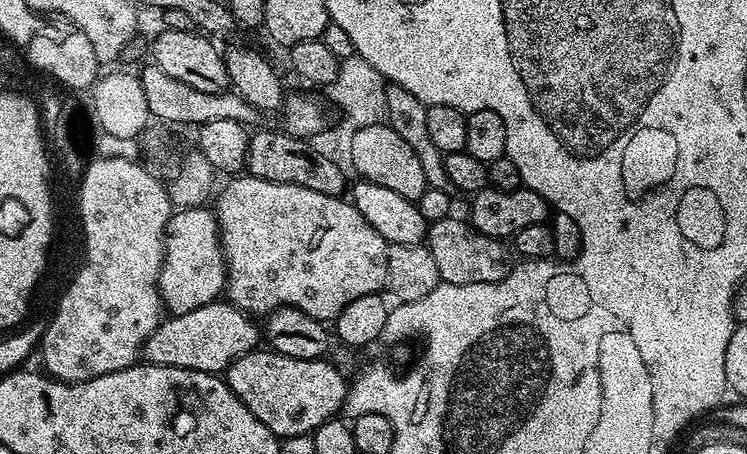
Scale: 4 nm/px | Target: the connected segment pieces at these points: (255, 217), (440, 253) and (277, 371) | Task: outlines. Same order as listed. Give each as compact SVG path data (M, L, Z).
M247 174L237 175L229 180L232 181L221 190L220 197L217 198L216 204L214 203L214 211L220 227L220 249L224 251L226 265L226 296L237 308L249 314L257 314L256 312L267 314L276 308L297 308L310 314L310 318L332 322L335 321L338 314L342 314L342 310L347 304L354 302L354 298L362 298L366 294L380 294L385 291L388 282L386 254L389 243L382 238L382 234L378 234L378 230L374 230L374 226L370 226L370 222L366 222L366 218L362 218L362 214L358 214L356 207L347 199L318 194L318 190L310 190L306 186L279 184Z
M450 215L444 220L434 220L428 225L426 247L434 254L434 263L438 265L438 274L446 284L481 284L498 282L512 273L514 252L503 239L482 234L472 227L467 219L456 220Z
M271 350L247 352L228 367L226 383L244 403L246 410L250 410L250 414L254 414L254 418L258 418L258 422L262 422L276 437L307 437L318 426L333 419L344 399L350 396L349 381L344 381L343 374L330 361L328 358L286 358L286 354Z

